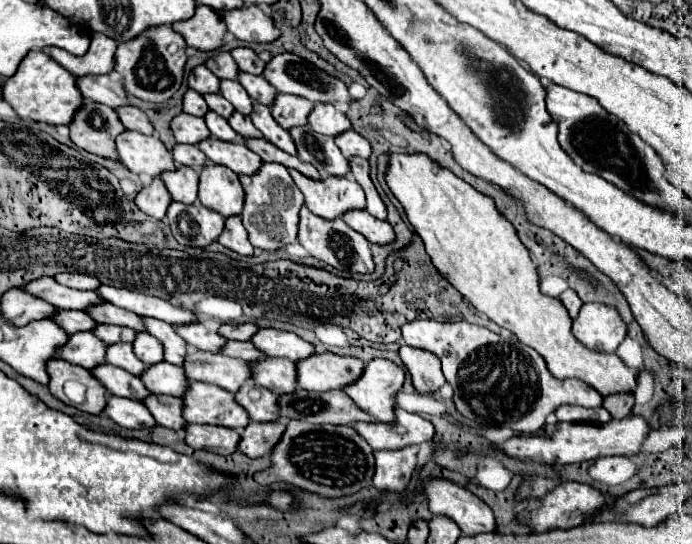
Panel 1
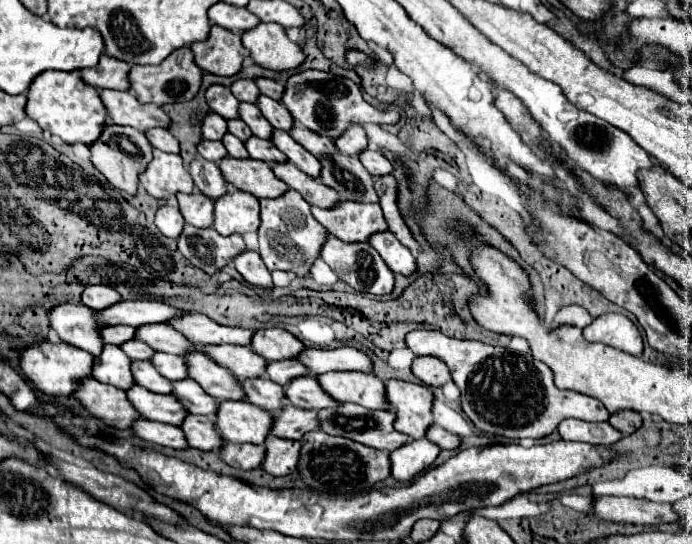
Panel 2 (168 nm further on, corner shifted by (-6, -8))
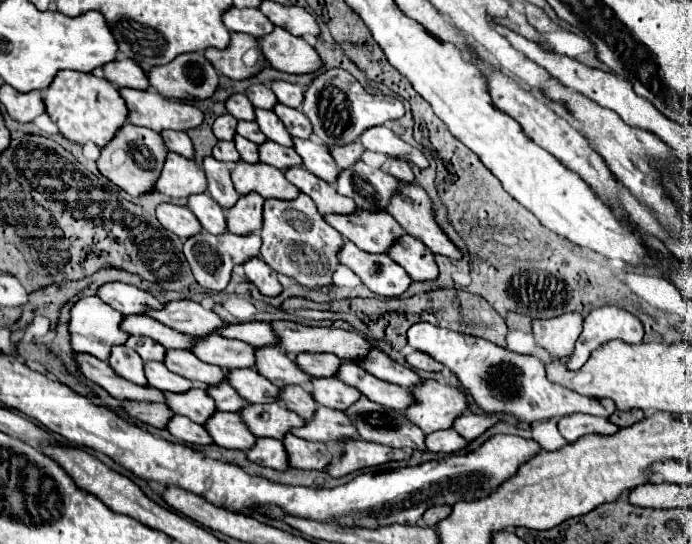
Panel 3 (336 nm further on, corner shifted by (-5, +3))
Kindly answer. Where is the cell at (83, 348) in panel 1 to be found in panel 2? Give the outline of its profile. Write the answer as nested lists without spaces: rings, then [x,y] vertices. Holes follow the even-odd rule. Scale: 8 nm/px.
[[[105,345],[105,351],[97,359],[93,367],[93,377],[101,383],[113,385],[117,389],[131,389],[135,385],[133,373],[131,373],[131,359],[113,345]]]

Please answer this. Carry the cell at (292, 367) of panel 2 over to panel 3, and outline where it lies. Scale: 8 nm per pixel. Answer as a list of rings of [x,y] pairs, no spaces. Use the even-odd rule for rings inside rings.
[[[298,354],[296,356],[296,366],[310,376],[334,376],[340,362],[342,360],[332,354]]]

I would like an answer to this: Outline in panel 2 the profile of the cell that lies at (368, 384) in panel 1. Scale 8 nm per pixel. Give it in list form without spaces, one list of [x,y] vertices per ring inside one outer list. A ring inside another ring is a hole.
[[[399,379],[387,381],[385,389],[389,403],[393,403],[393,413],[397,413],[397,431],[411,439],[423,439],[433,425],[433,391],[425,385]]]

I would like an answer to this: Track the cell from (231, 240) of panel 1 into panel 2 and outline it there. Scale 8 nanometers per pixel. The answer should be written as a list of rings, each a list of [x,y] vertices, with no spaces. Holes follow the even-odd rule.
[[[245,251],[245,255],[237,255],[237,259],[233,259],[233,267],[243,275],[243,279],[249,285],[255,285],[255,287],[267,289],[267,291],[273,289],[271,273],[261,263],[261,257],[257,251]]]

